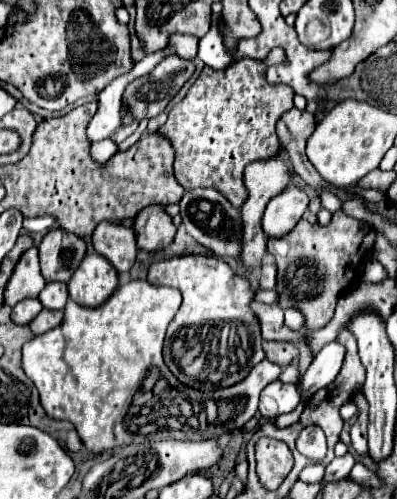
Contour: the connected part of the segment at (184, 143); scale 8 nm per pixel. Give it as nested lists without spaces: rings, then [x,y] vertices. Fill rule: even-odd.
[[[280,47],[272,49],[264,61],[240,59],[226,69],[206,65],[186,97],[172,107],[168,121],[156,133],[168,137],[174,147],[174,175],[182,187],[210,187],[220,191],[234,207],[242,207],[248,197],[244,167],[280,153],[276,121],[294,107],[290,87],[270,85],[262,79],[262,67],[278,62],[287,62]]]

